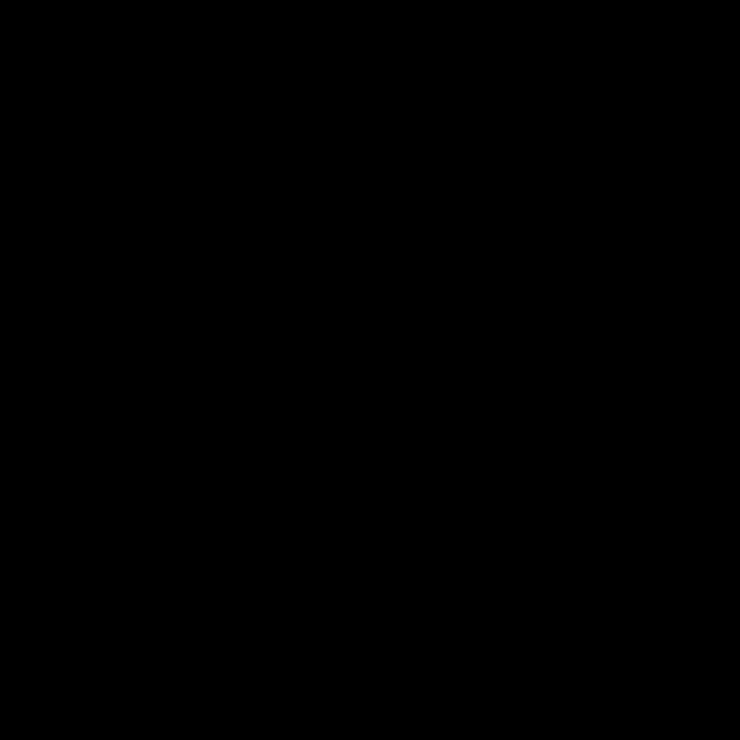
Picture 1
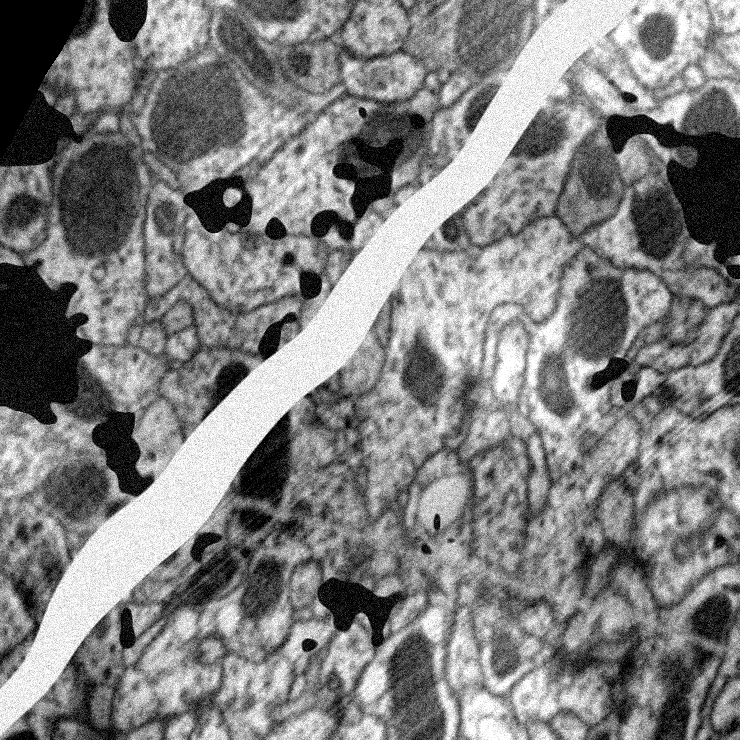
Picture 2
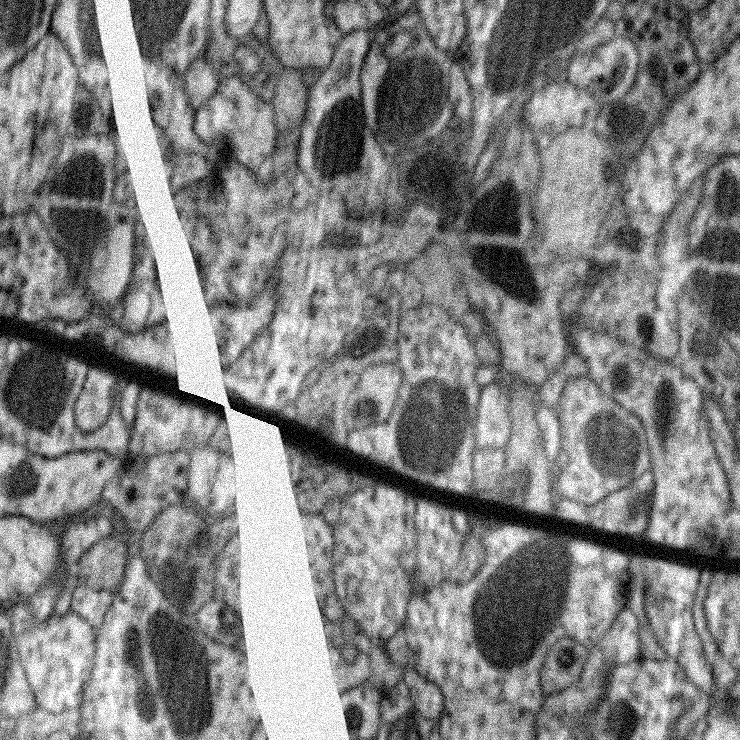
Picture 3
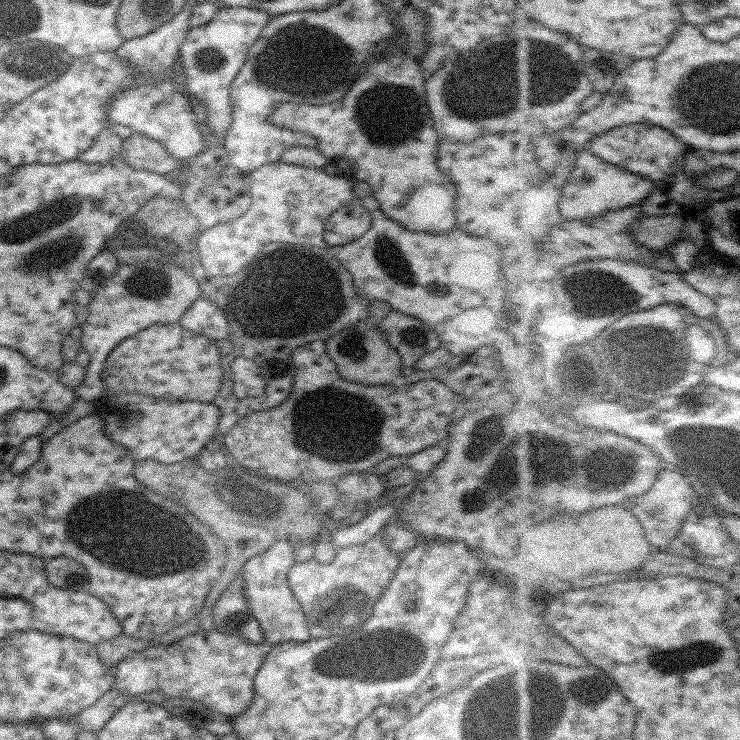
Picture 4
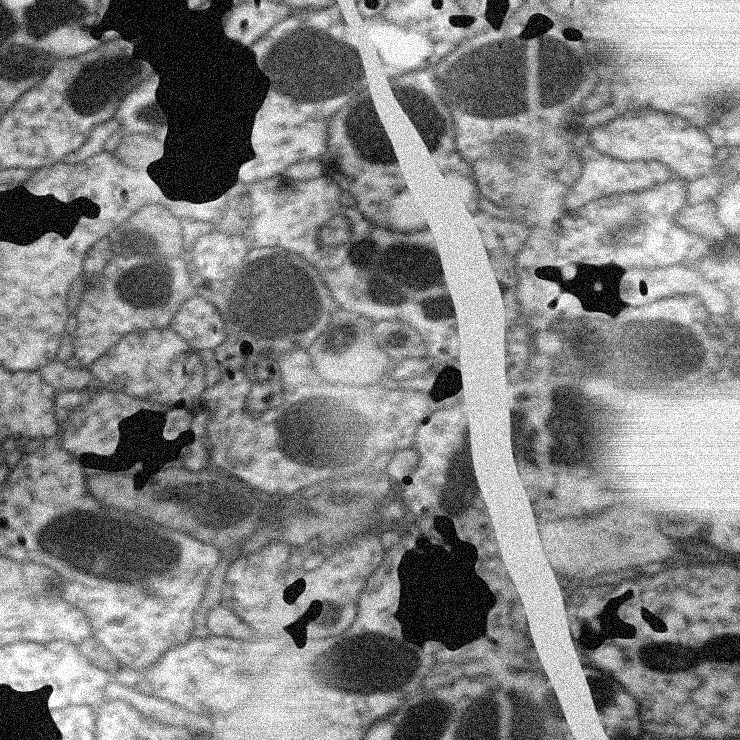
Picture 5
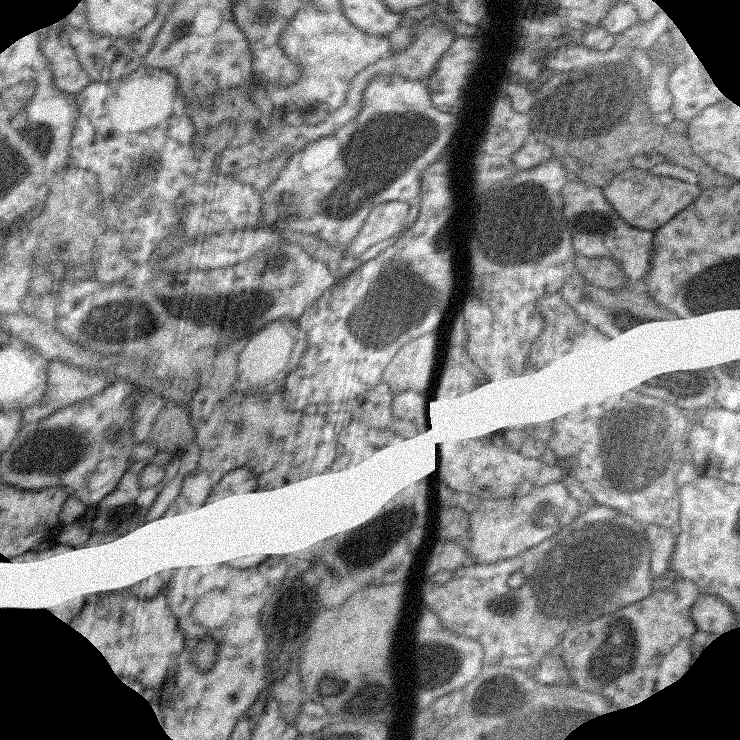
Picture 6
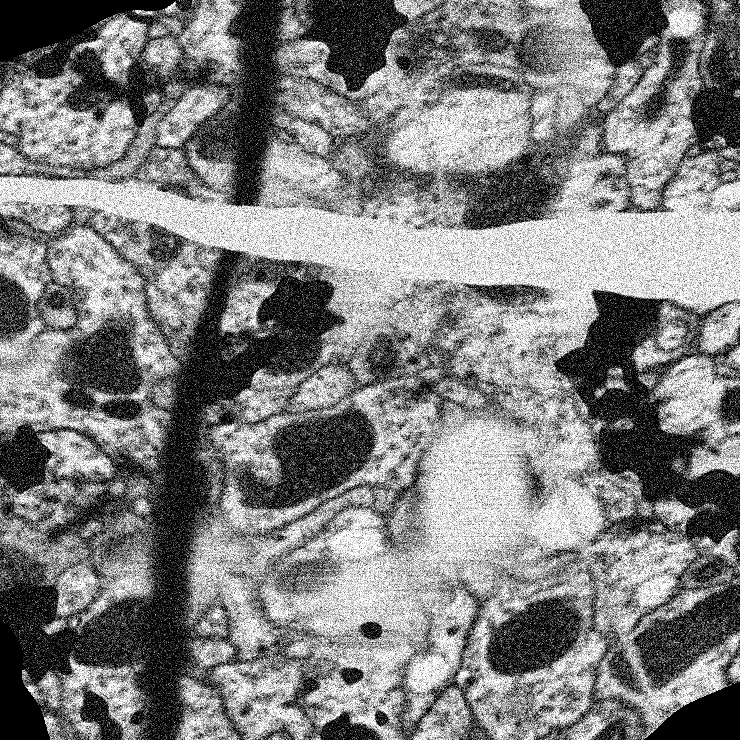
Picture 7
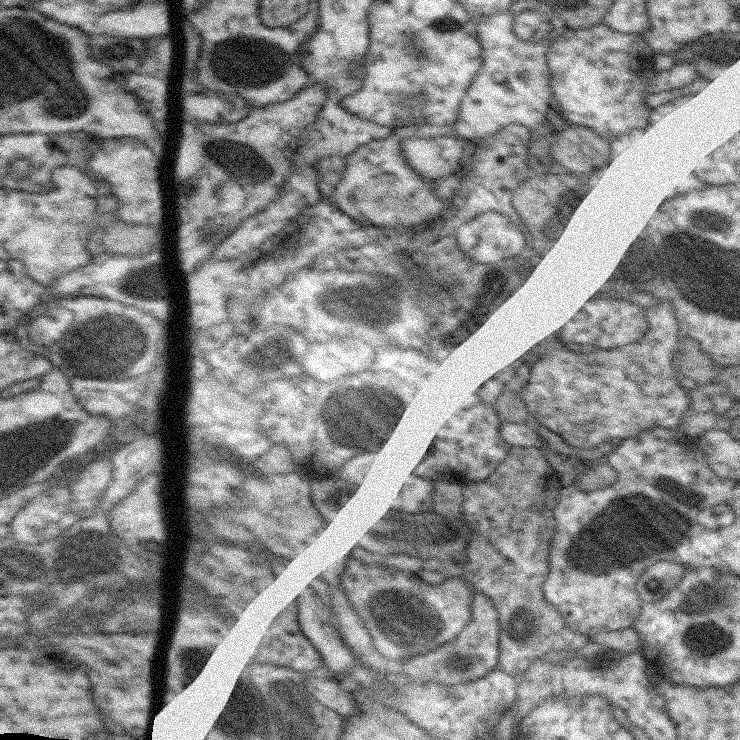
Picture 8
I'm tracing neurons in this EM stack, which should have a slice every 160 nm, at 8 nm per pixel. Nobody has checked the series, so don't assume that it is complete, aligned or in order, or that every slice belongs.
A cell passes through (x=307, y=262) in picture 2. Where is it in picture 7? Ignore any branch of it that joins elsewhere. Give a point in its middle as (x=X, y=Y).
(x=247, y=307)

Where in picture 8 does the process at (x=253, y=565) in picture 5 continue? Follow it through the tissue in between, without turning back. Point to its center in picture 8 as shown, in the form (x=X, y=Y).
(x=476, y=654)

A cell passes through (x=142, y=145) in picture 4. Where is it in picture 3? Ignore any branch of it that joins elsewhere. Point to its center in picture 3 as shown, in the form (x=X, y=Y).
(x=103, y=567)

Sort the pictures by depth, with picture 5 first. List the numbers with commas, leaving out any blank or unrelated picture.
5, 4, 3, 8, 7, 6, 2

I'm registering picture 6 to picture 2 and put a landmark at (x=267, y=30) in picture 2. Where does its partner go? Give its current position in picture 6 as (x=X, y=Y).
(x=673, y=304)

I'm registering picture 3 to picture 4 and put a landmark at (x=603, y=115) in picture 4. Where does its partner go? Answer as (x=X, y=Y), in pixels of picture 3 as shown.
(x=158, y=117)

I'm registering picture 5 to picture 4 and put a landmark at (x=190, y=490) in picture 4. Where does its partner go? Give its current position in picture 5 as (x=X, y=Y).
(x=165, y=498)

